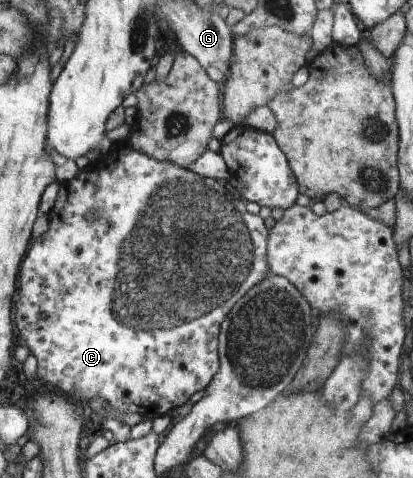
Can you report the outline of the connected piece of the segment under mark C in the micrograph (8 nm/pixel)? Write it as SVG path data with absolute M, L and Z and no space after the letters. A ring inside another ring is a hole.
M129 136L123 137L120 140L114 141L111 144L115 146L117 155L119 156L116 160L115 166L113 168L102 168L89 166L85 169L79 170L78 174L72 180L64 182L59 185L59 192L57 194L54 206L49 210L47 218L49 219L49 228L35 240L32 241L32 245L28 249L28 253L24 258L21 265L20 276L18 277L18 299L17 299L17 324L18 332L20 337L25 340L26 344L33 355L37 358L37 378L41 383L44 383L47 387L49 384L53 388L59 388L61 392L69 394L69 396L77 396L83 400L93 400L93 398L102 397L105 399L110 406L117 410L117 412L137 412L137 414L143 414L147 418L154 419L157 418L157 412L161 414L167 413L170 410L177 409L183 404L187 404L193 394L197 392L204 392L209 385L212 384L213 378L220 370L220 334L222 331L222 325L225 319L232 312L233 306L235 306L241 298L245 296L254 286L261 284L264 280L269 279L270 275L273 275L271 268L269 268L268 261L268 238L269 229L265 226L265 220L261 218L258 214L253 214L249 210L249 201L238 192L238 189L234 189L233 186L227 184L225 180L217 180L215 178L209 178L193 172L189 167L185 168L175 162L167 160L159 160L159 158L153 158L139 150L132 148L130 144ZM145 398L151 398L153 404L145 406Z

